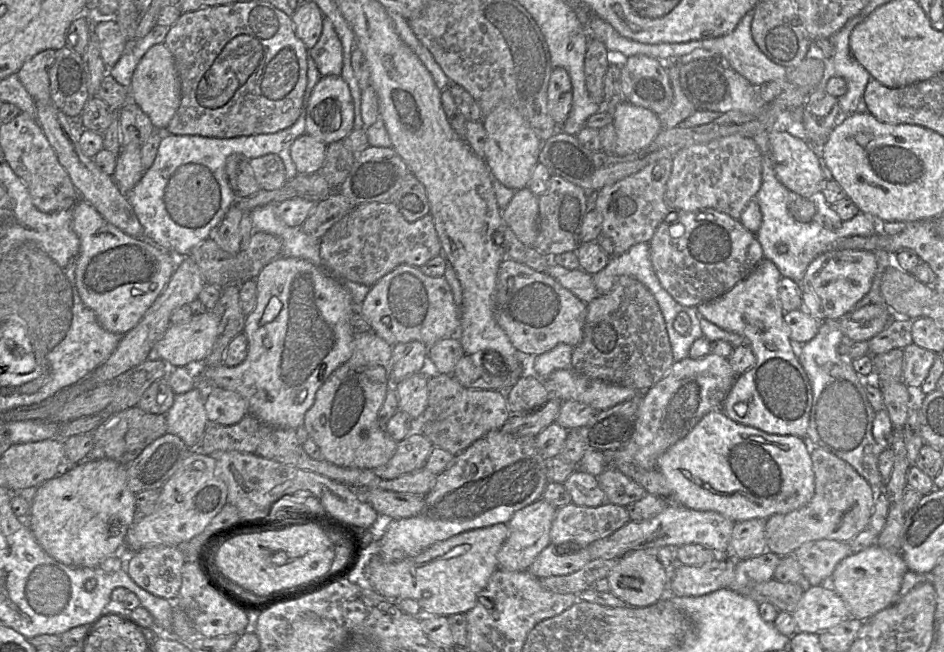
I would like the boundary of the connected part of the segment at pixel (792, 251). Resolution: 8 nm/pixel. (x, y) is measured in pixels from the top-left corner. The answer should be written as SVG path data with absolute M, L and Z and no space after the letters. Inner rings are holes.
M762 132L753 139L761 153L762 161L762 182L755 196L761 209L762 223L755 235L763 249L764 258L771 260L777 266L782 277L788 277L801 284L808 265L819 254L827 251L832 242L851 236L870 236L880 229L879 222L862 212L850 220L842 221L841 227L837 230L827 229L816 221L809 223L796 221L787 208L791 191L778 180L774 171L769 132ZM779 245L786 246L787 251L780 253Z

